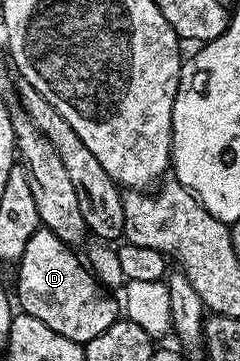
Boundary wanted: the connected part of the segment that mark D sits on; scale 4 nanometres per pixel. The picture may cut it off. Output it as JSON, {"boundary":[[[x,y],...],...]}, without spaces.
{"boundary":[[[40,229],[33,232],[25,252],[19,257],[19,302],[21,310],[47,324],[53,332],[59,333],[77,343],[87,343],[100,336],[120,317],[120,303],[110,298],[108,291],[100,286],[90,269],[53,232]]]}

